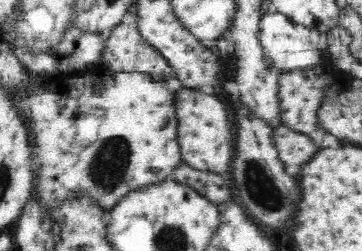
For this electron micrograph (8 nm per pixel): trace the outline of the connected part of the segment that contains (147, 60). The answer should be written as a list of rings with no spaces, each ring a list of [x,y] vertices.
[[[135,16],[128,17],[120,22],[111,33],[106,36],[106,46],[102,53],[102,63],[108,72],[146,72],[158,81],[175,80],[174,69],[168,60],[162,56],[158,48],[154,48],[138,30],[138,22]]]

